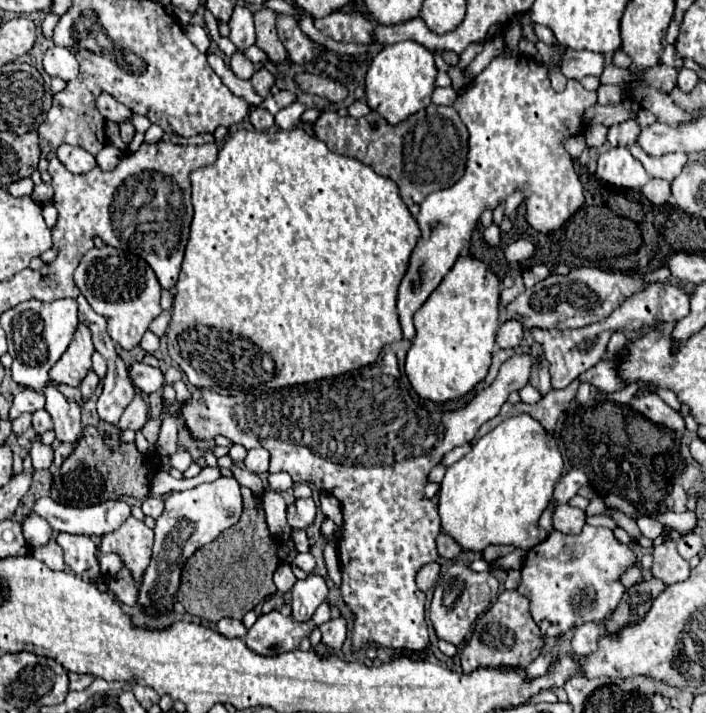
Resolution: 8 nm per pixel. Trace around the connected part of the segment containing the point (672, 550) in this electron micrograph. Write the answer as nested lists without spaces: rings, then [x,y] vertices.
[[[668,541],[658,547],[654,547],[654,565],[652,575],[656,579],[662,579],[666,585],[686,581],[690,577],[690,565],[686,559],[682,559],[676,551],[676,543]]]

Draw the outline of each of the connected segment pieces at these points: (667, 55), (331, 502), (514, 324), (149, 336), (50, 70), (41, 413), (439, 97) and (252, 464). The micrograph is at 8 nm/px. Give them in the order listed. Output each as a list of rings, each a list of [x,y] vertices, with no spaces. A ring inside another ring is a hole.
[[[666,45],[666,47],[664,47],[662,63],[672,65],[672,67],[680,67],[680,65],[682,65],[682,59],[678,59],[678,57],[676,57],[676,49],[674,49],[674,45]]]
[[[320,493],[320,509],[336,523],[336,541],[342,539],[342,509],[338,505],[338,499],[330,493]]]
[[[506,321],[500,325],[498,329],[498,337],[496,337],[496,345],[500,349],[512,349],[512,347],[518,347],[520,339],[522,339],[522,323],[520,321]]]
[[[146,331],[142,341],[140,341],[140,347],[146,351],[146,353],[156,353],[158,351],[158,345],[160,345],[160,339],[152,333],[152,331]]]
[[[52,47],[44,53],[44,69],[50,77],[72,81],[78,77],[78,59],[64,47]]]
[[[38,409],[32,415],[32,427],[38,435],[44,435],[48,429],[52,429],[52,417],[46,409]]]
[[[452,87],[436,89],[436,91],[432,93],[432,103],[436,103],[436,105],[452,105],[456,97],[458,97],[458,93],[456,93]]]
[[[264,447],[250,449],[244,459],[244,465],[252,473],[266,473],[268,465],[270,465],[270,451],[266,451]]]

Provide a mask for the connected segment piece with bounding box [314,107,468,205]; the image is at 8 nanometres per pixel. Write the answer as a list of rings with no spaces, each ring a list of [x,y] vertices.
[[[430,107],[410,115],[396,127],[376,111],[366,117],[340,117],[334,111],[324,111],[314,123],[316,137],[340,155],[350,155],[370,165],[376,173],[396,181],[402,199],[422,203],[432,191],[450,187],[464,171],[468,153],[468,131],[454,107]]]

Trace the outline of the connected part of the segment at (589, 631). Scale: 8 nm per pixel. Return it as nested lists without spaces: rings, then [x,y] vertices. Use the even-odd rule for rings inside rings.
[[[586,623],[574,629],[574,637],[572,637],[572,653],[576,657],[584,657],[596,651],[596,641],[600,637],[598,625],[596,623]]]

